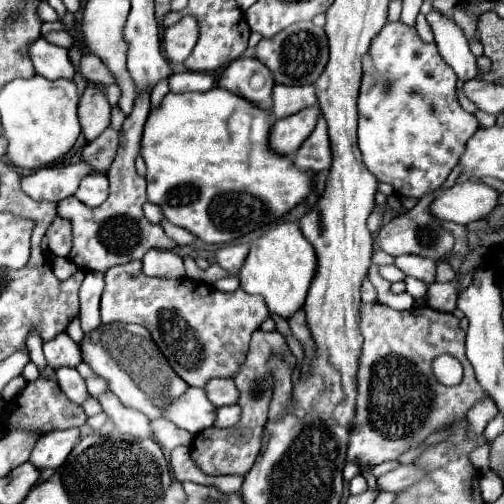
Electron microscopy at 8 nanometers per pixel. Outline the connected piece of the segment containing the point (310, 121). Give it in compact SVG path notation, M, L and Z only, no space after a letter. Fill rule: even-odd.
M309 107L301 113L295 113L293 117L285 117L281 121L275 121L271 125L269 133L269 149L279 155L291 157L297 151L297 145L309 137L309 133L315 129L319 109Z

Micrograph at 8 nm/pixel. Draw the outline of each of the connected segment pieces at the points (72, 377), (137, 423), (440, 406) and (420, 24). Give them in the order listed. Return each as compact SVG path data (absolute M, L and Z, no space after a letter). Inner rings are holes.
M61 367L61 369L55 369L55 375L57 375L57 381L59 381L59 387L61 391L75 403L83 403L89 393L85 389L85 381L81 375L77 375L77 369L71 369L71 367Z
M101 393L99 403L103 407L103 411L111 417L111 421L115 423L115 427L123 433L123 435L133 435L133 437L151 437L151 427L149 427L149 419L135 411L129 409L125 405L121 405L121 401L111 393Z
M361 303L361 323L363 347L357 369L357 413L351 421L351 435L347 445L347 461L363 465L379 465L383 461L397 459L411 447L423 443L431 433L447 427L453 421L459 421L467 415L475 401L485 397L485 391L477 385L473 367L465 357L465 331L459 327L459 319L451 313L441 313L431 307L413 307L409 311L397 311L383 303ZM449 353L463 365L463 381L457 387L441 385L433 371L431 363L437 355Z
M423 13L417 15L417 33L419 33L419 37L421 37L425 43L433 41L433 31L431 31L431 27L429 27L429 23L427 23L427 19L425 19Z

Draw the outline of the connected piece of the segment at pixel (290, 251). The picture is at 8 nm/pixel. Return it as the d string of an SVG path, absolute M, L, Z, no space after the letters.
M277 221L261 237L251 241L245 265L239 271L241 289L251 295L263 297L271 313L289 319L303 307L309 285L317 269L317 257L313 245L303 237L297 221Z

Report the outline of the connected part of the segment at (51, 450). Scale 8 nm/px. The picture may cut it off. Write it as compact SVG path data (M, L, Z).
M63 429L63 431L49 431L37 439L37 445L31 451L31 463L37 465L37 469L57 469L71 449L79 441L79 429Z

